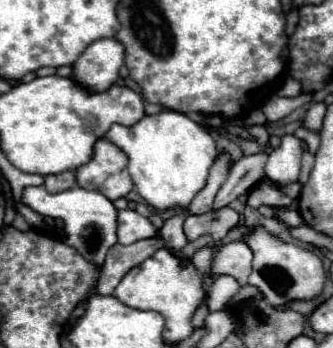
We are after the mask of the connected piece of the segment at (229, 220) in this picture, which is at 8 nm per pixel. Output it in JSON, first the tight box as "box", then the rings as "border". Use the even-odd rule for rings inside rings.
{"box":[185,207,239,249],"border":[[[231,207],[217,209],[213,213],[203,213],[203,215],[191,215],[185,219],[185,235],[189,241],[201,237],[201,235],[211,235],[215,239],[215,249],[221,249],[221,239],[239,225],[239,213]]]}

